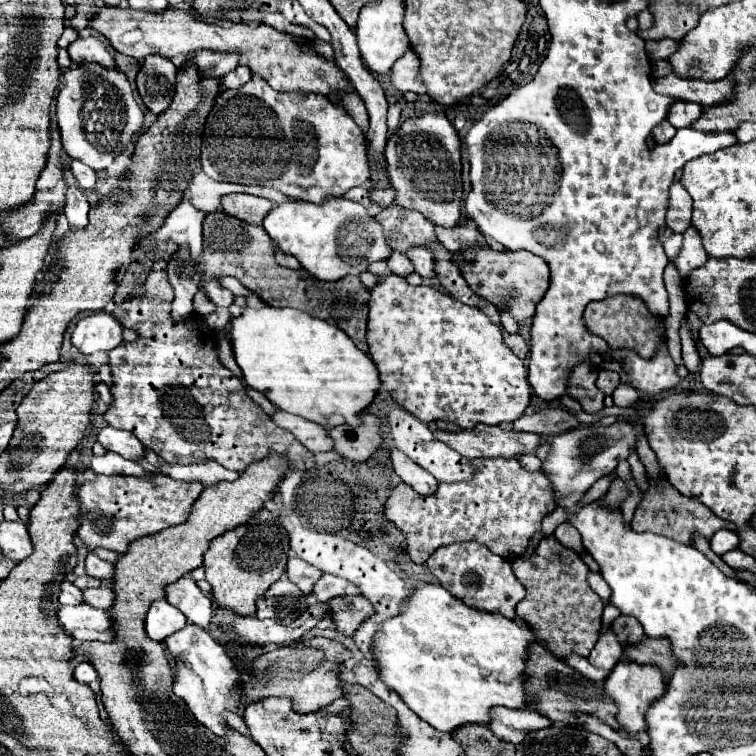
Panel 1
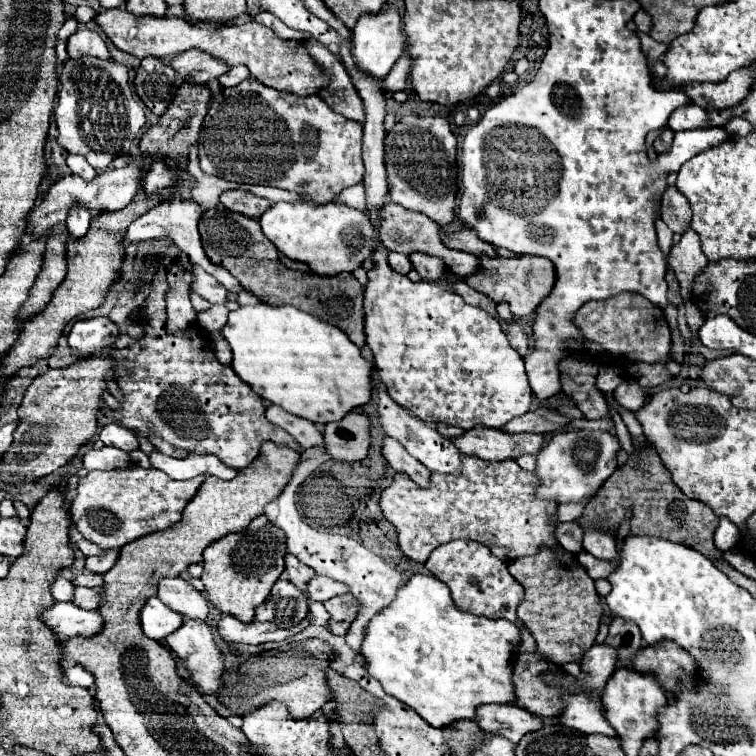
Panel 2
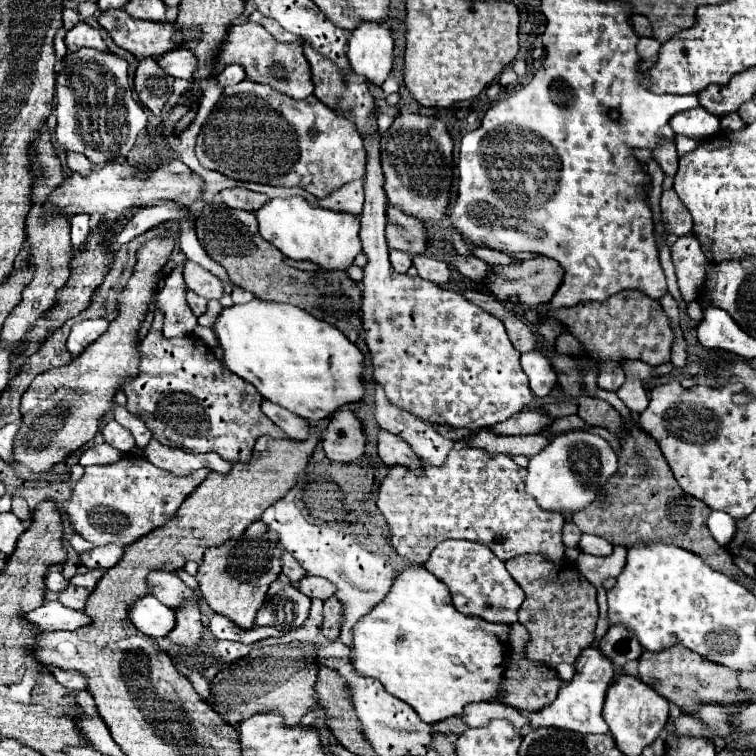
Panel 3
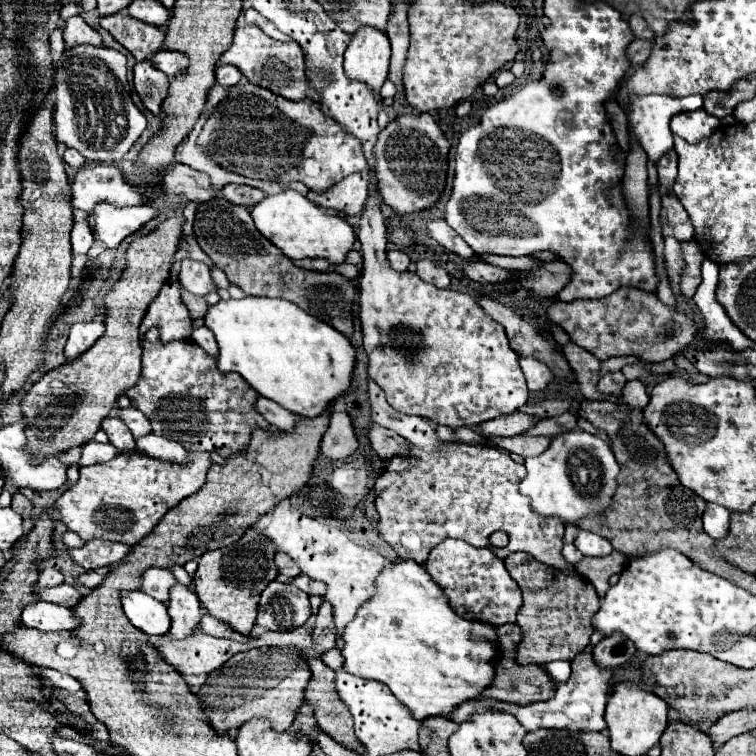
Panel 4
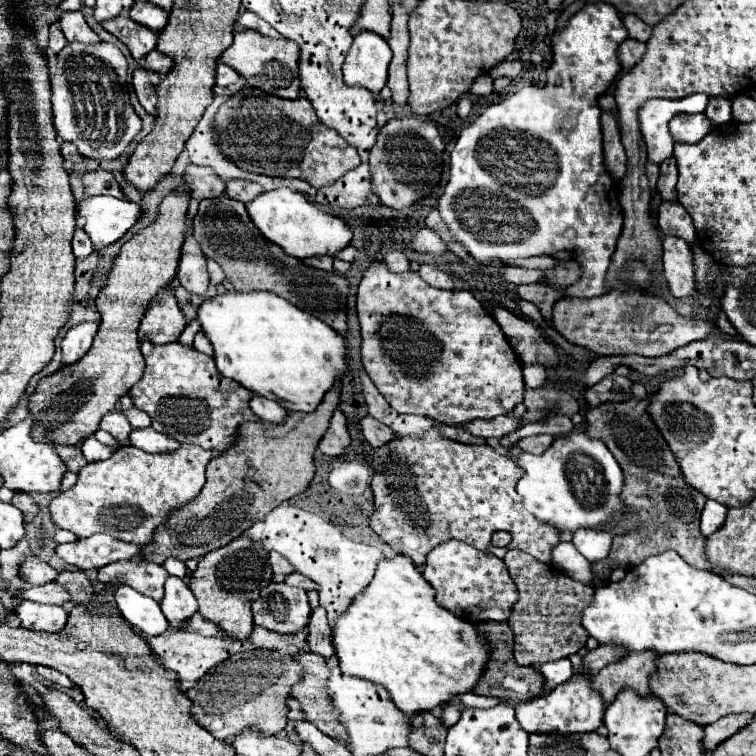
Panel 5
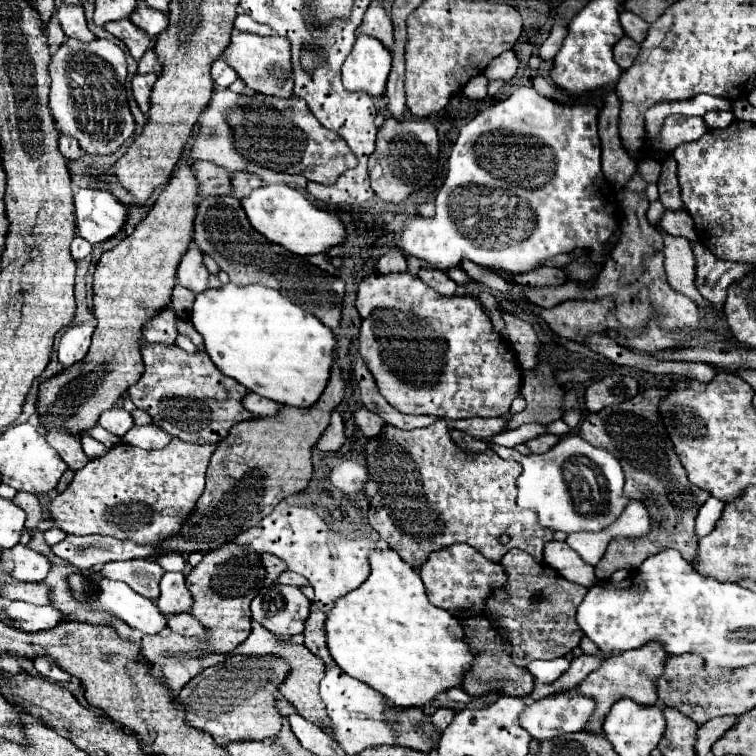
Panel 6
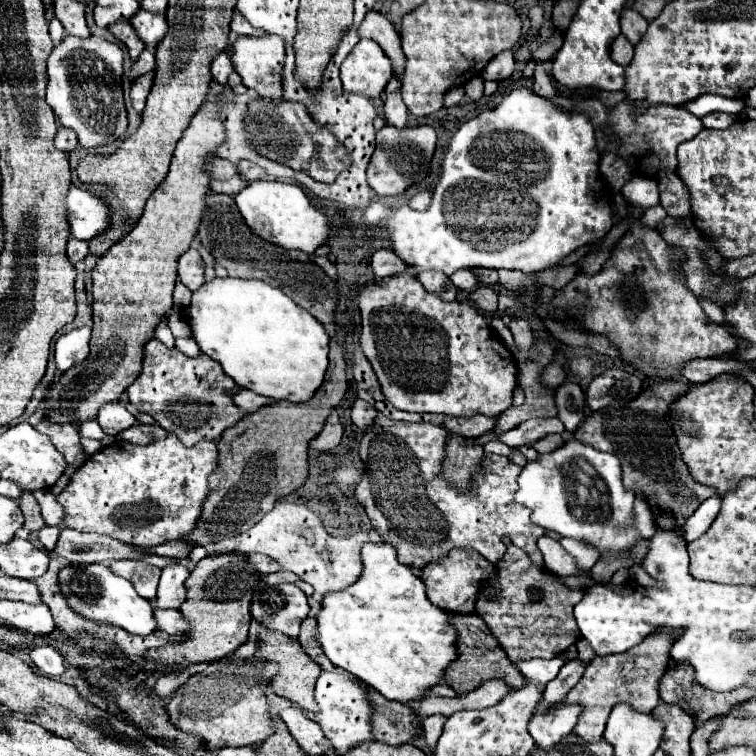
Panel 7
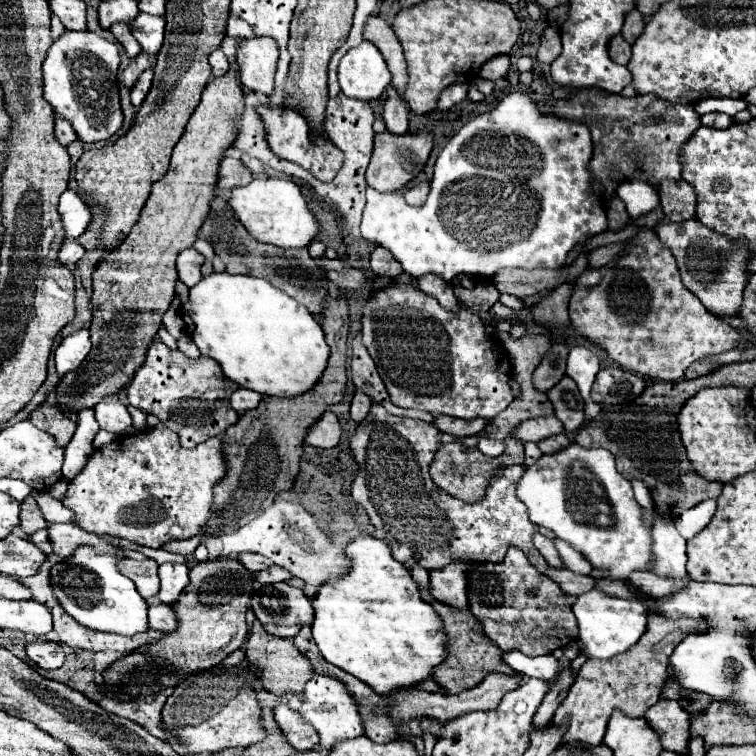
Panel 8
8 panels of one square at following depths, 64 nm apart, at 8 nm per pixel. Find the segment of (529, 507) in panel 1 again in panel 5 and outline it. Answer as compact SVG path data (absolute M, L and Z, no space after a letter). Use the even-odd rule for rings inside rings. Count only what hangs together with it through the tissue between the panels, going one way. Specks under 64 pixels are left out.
M432 426L424 438L398 436L388 446L374 450L374 470L372 492L376 512L370 518L370 528L390 544L396 554L412 558L416 566L422 566L428 552L446 540L466 542L498 558L518 548L544 564L552 560L550 554L560 542L560 530L538 522L538 518L522 506L516 482L524 470L492 446L460 444L442 438L438 426ZM498 530L512 534L512 542L506 548L490 544L492 534Z

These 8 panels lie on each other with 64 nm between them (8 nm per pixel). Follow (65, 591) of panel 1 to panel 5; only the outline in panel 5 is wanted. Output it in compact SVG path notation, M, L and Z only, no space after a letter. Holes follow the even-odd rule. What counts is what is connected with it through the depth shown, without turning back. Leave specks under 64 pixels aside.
M26 556L20 562L18 572L20 572L20 578L32 586L44 586L48 582L54 582L54 578L58 576L58 570L42 562L38 556Z

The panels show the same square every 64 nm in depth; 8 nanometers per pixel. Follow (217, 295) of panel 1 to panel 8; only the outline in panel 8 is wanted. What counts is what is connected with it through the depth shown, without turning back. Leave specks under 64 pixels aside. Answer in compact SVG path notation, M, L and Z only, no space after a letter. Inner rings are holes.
M194 248L180 252L180 256L178 256L178 278L188 288L196 286L202 280L202 274L200 274L202 264L204 264L204 256L200 252L196 252Z

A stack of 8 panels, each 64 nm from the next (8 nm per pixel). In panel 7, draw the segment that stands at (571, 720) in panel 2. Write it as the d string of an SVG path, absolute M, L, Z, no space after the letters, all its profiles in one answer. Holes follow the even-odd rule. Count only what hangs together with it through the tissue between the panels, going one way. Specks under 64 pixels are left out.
M556 704L548 710L536 710L534 718L530 718L530 736L534 738L538 748L550 748L560 742L562 736L570 734L578 722L578 714L582 712L580 704Z

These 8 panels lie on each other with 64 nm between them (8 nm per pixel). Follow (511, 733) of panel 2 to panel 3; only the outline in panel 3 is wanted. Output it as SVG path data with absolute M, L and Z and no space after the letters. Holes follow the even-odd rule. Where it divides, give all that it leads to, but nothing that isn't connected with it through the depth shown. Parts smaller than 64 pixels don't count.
M478 702L478 704L468 704L464 708L464 714L462 714L462 720L468 724L468 726L486 726L486 722L494 720L494 718L502 718L502 720L508 720L514 730L518 730L518 734L522 734L526 726L526 718L522 718L522 714L512 708L512 706L504 706L502 702Z

